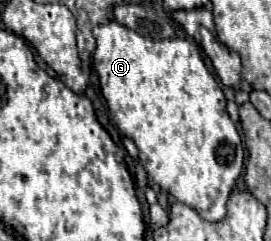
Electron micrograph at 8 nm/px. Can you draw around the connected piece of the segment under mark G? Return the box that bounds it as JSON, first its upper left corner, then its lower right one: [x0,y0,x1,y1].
[94,21,244,221]

